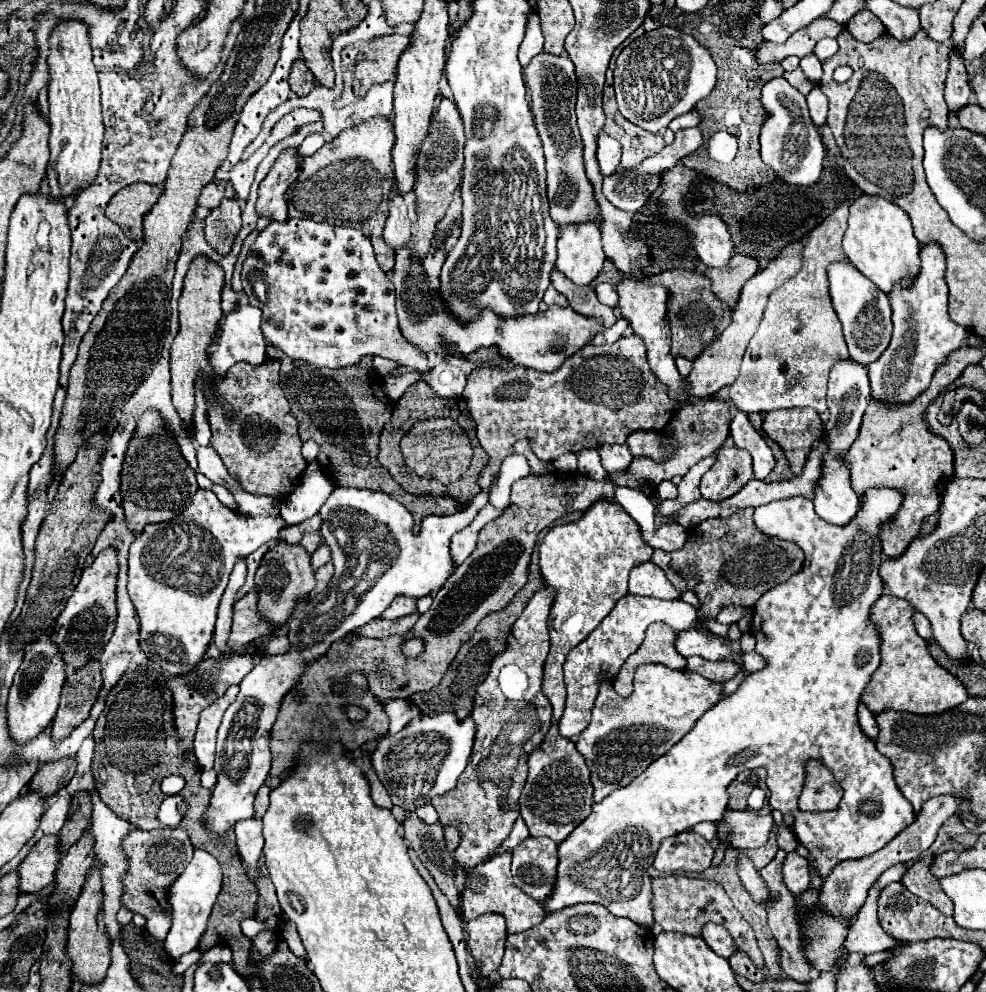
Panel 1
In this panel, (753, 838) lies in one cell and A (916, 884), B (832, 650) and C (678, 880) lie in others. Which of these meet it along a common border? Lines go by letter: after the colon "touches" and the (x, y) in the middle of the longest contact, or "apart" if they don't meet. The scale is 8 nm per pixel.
A: apart
B: touches (721, 816)
C: apart

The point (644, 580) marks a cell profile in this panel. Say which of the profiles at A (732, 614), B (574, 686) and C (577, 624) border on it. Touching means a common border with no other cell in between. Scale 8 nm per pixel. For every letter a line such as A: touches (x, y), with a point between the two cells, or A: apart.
A: apart
B: touches (653, 596)
C: touches (631, 570)

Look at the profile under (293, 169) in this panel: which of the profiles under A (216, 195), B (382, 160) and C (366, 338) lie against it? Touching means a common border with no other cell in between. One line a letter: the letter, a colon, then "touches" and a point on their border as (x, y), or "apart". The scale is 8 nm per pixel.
A: apart
B: touches (289, 187)
C: touches (278, 221)

